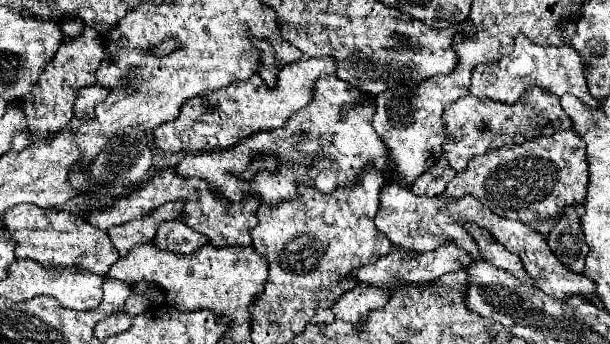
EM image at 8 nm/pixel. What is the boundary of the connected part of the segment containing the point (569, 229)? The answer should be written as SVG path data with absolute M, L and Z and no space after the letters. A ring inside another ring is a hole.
M567 205L565 215L561 215L551 233L549 233L549 247L557 255L563 265L569 265L573 271L583 271L585 269L585 257L589 253L589 247L583 237L581 229L581 211L583 205Z

